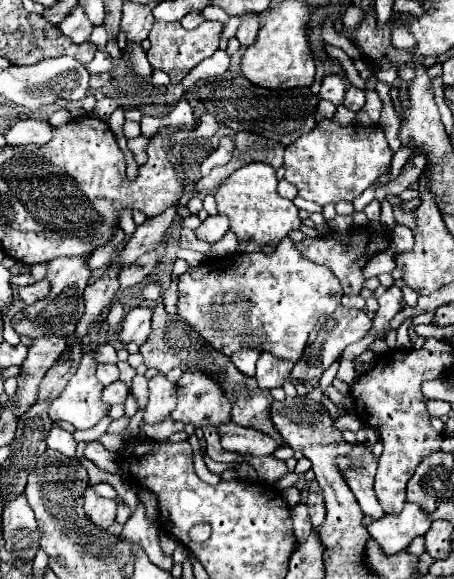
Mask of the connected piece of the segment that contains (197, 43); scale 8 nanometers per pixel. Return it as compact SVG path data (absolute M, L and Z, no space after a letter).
M154 21L154 27L150 31L150 51L148 51L148 61L152 63L154 69L168 73L172 83L180 83L200 61L210 57L218 49L218 39L220 39L222 25L218 21L204 21L198 29L186 31L180 21L174 23L164 23L164 21Z

